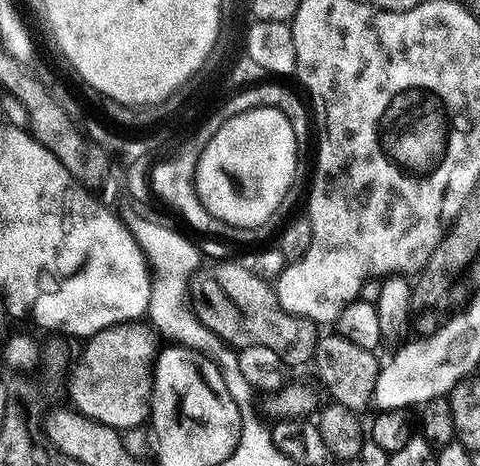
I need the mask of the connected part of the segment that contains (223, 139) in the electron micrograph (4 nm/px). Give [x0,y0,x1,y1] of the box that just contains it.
[196,107,297,228]

